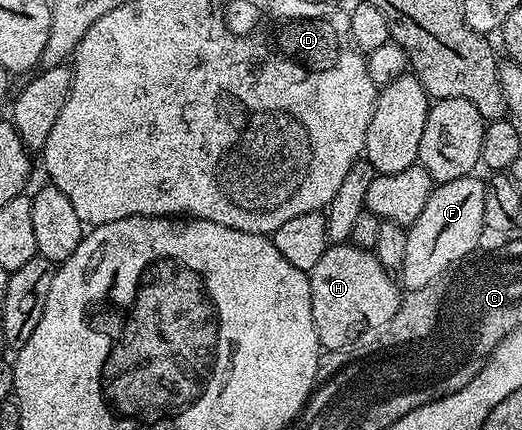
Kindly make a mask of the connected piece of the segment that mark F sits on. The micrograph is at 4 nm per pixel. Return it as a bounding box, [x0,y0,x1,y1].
[401,177,487,290]

